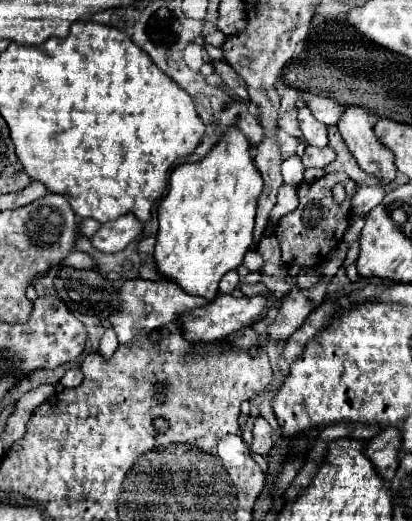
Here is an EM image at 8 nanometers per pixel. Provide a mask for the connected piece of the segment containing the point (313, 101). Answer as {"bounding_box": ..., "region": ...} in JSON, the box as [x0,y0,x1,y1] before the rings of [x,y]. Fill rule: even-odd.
{"bounding_box":[303,93,345,127],"region":[[[303,93],[303,101],[311,109],[311,113],[315,115],[315,119],[321,121],[321,123],[325,123],[325,125],[329,125],[329,127],[337,125],[339,119],[341,119],[341,115],[345,113],[345,107],[339,105],[339,103],[335,103],[329,97],[321,97],[321,95],[317,97],[313,93]]]}

